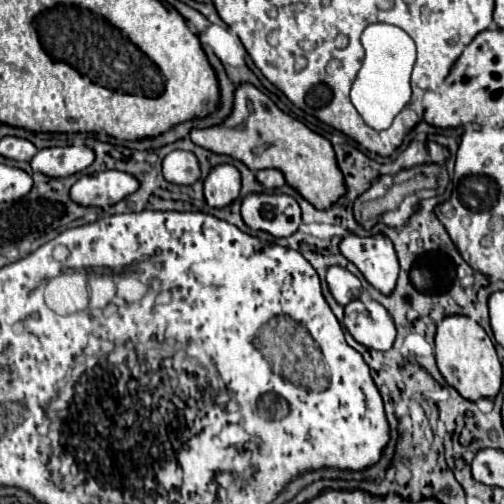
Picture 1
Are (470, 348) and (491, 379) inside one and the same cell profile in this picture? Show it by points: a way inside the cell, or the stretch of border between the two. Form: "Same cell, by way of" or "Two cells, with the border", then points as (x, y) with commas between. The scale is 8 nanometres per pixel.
Same cell, by way of (483, 381)

